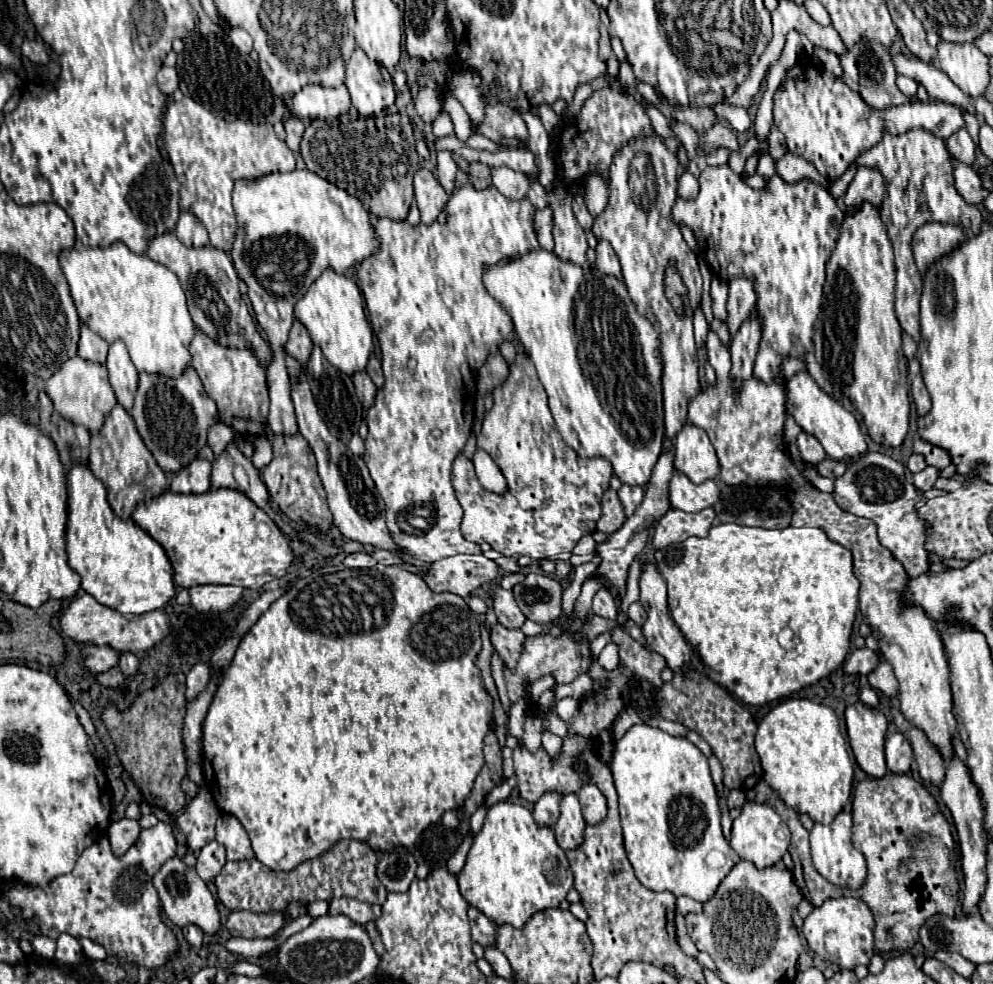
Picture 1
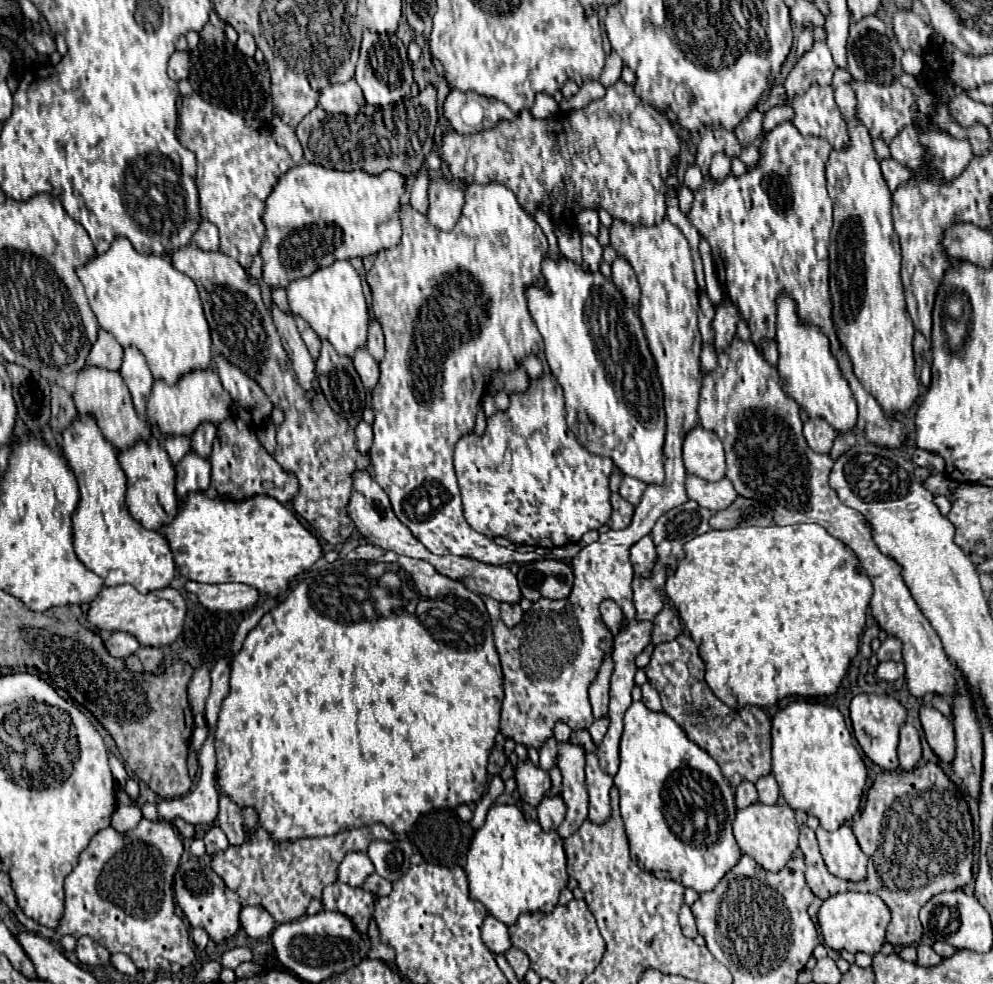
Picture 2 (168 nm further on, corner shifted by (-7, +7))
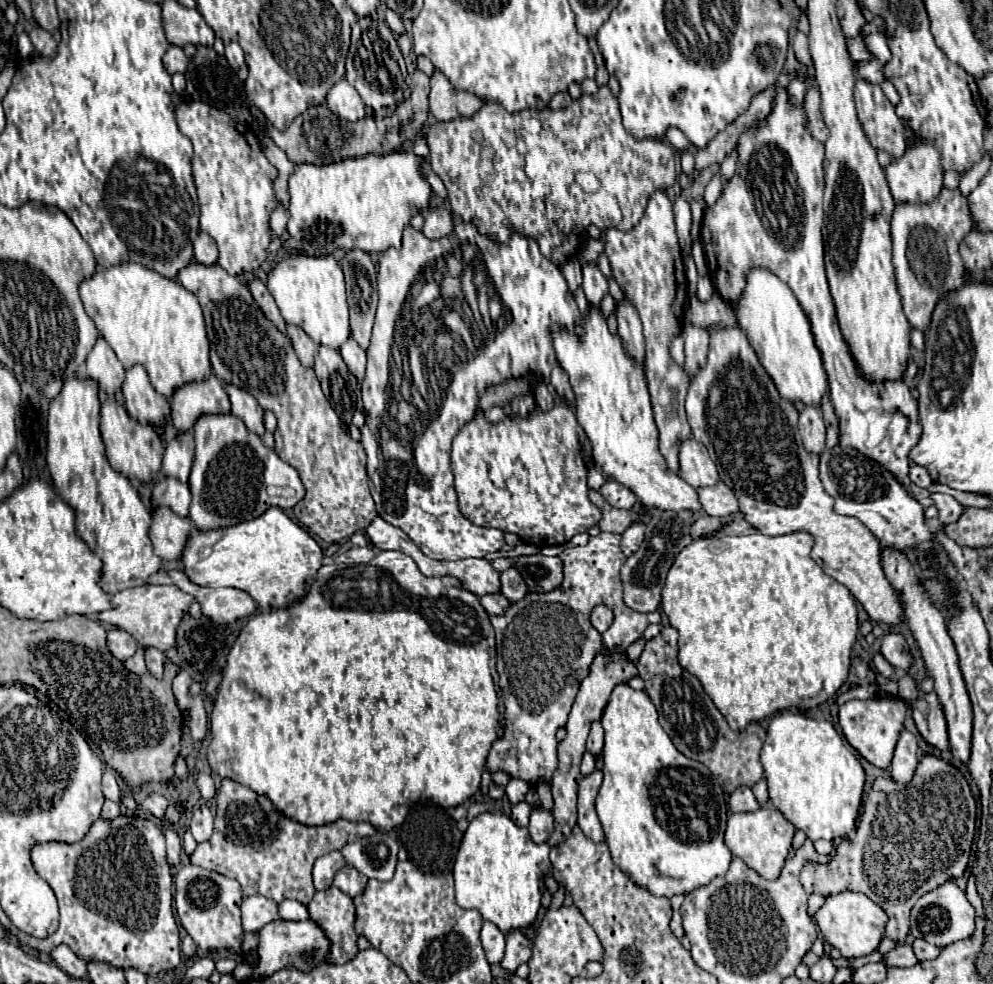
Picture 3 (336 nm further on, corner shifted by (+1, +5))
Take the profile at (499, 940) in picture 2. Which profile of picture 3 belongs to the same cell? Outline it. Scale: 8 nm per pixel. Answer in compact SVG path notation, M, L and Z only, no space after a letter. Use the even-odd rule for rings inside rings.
M484 922L482 932L480 932L480 940L482 940L482 948L486 952L488 962L500 964L500 960L504 956L504 948L506 948L506 936L492 922Z

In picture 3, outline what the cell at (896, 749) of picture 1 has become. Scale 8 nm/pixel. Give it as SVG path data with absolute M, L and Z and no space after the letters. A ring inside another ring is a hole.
M908 730L900 732L896 750L894 750L894 758L892 758L892 766L890 766L890 774L896 782L910 782L914 776L914 770L918 766L918 744L916 744L916 736Z

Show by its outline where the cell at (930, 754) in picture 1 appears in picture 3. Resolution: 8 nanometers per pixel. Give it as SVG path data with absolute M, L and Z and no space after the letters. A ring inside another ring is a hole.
M934 692L930 694L920 694L914 702L912 702L912 718L916 722L918 732L922 734L922 738L936 746L940 752L948 750L948 732L946 732L946 720L944 720L944 712L938 704L938 698Z

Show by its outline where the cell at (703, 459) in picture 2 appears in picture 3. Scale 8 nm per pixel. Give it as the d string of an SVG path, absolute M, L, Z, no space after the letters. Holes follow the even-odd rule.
M688 438L680 446L680 476L694 488L714 486L720 482L716 464L702 442Z

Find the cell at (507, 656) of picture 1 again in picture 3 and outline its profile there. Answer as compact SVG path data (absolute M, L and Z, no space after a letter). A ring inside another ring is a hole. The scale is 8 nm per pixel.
M486 594L480 598L480 604L486 608L488 614L504 614L506 608L510 606L510 602L502 596L502 594Z

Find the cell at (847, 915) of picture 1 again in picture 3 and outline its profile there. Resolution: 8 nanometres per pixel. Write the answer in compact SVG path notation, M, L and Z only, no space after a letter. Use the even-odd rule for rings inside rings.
M840 892L840 894L828 896L824 906L816 912L814 920L816 920L824 940L830 946L838 948L842 952L842 956L848 960L872 954L878 948L878 944L884 936L884 926L888 922L886 912L878 904L874 904L868 896L858 894L858 892Z

